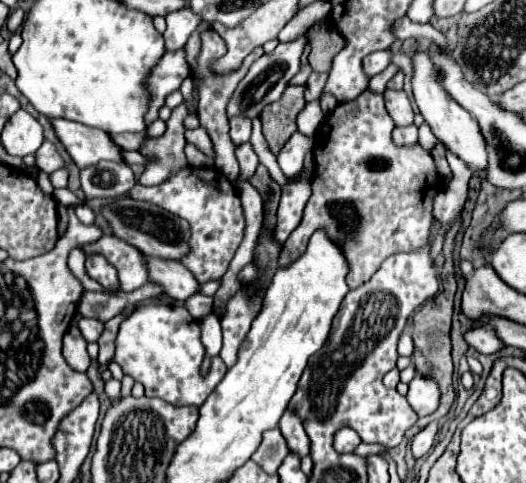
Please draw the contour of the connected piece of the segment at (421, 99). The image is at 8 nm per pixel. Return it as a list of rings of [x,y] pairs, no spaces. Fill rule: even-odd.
[[[416,50],[410,56],[410,60],[412,60],[412,68],[414,68],[414,72],[412,72],[412,94],[414,94],[414,100],[420,108],[420,114],[430,124],[434,136],[448,150],[452,150],[458,158],[462,158],[470,168],[486,170],[486,166],[488,166],[486,142],[480,134],[478,122],[462,106],[458,106],[458,102],[454,102],[454,98],[450,98],[446,94],[446,90],[442,88],[442,72],[434,66],[430,52],[428,50]]]

